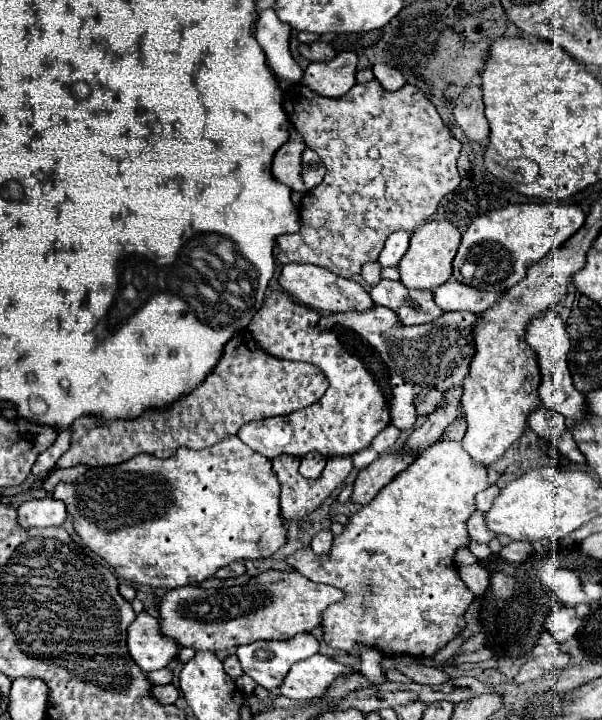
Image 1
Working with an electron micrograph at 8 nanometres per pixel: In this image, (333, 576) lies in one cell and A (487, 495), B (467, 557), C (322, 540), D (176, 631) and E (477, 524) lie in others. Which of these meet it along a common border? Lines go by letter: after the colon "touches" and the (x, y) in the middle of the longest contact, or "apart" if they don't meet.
A: touches (477, 494)
B: touches (455, 554)
C: touches (323, 554)
D: touches (321, 583)
E: touches (466, 525)

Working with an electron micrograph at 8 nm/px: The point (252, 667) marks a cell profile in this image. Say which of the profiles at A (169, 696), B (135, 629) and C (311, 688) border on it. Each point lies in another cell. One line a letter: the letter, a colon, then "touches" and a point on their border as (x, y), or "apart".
A: apart
B: apart
C: touches (292, 665)

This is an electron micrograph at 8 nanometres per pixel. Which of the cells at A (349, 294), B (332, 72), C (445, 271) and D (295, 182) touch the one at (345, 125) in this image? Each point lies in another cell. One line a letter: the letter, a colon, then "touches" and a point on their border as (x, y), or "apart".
A: touches (321, 267)
B: touches (324, 95)
C: touches (418, 226)
D: touches (301, 136)

